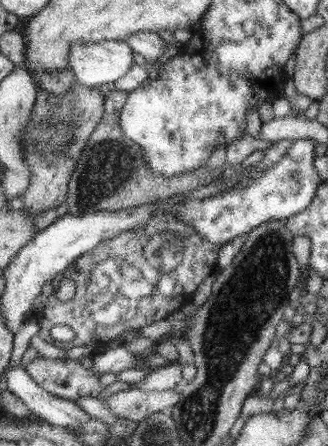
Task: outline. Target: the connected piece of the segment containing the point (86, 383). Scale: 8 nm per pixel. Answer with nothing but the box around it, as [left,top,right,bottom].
[26,358,106,401]

